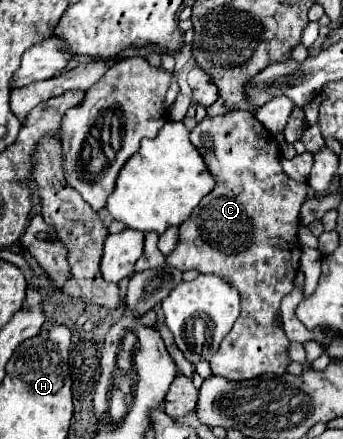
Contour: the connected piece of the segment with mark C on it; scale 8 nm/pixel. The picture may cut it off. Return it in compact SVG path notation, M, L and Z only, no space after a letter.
M229 110L223 116L213 118L207 116L191 130L189 140L199 150L211 176L215 178L215 188L201 200L201 204L197 204L197 208L193 208L189 220L179 226L179 244L173 254L167 256L167 262L183 272L195 268L201 274L223 276L237 288L241 296L241 314L231 332L221 342L219 350L213 354L211 374L225 376L227 380L249 380L265 372L285 374L287 366L291 364L287 354L291 342L279 324L279 304L283 296L293 290L293 280L299 270L299 208L307 200L309 184L289 180L281 166L281 150L277 148L277 138L269 134L263 124L247 110Z

